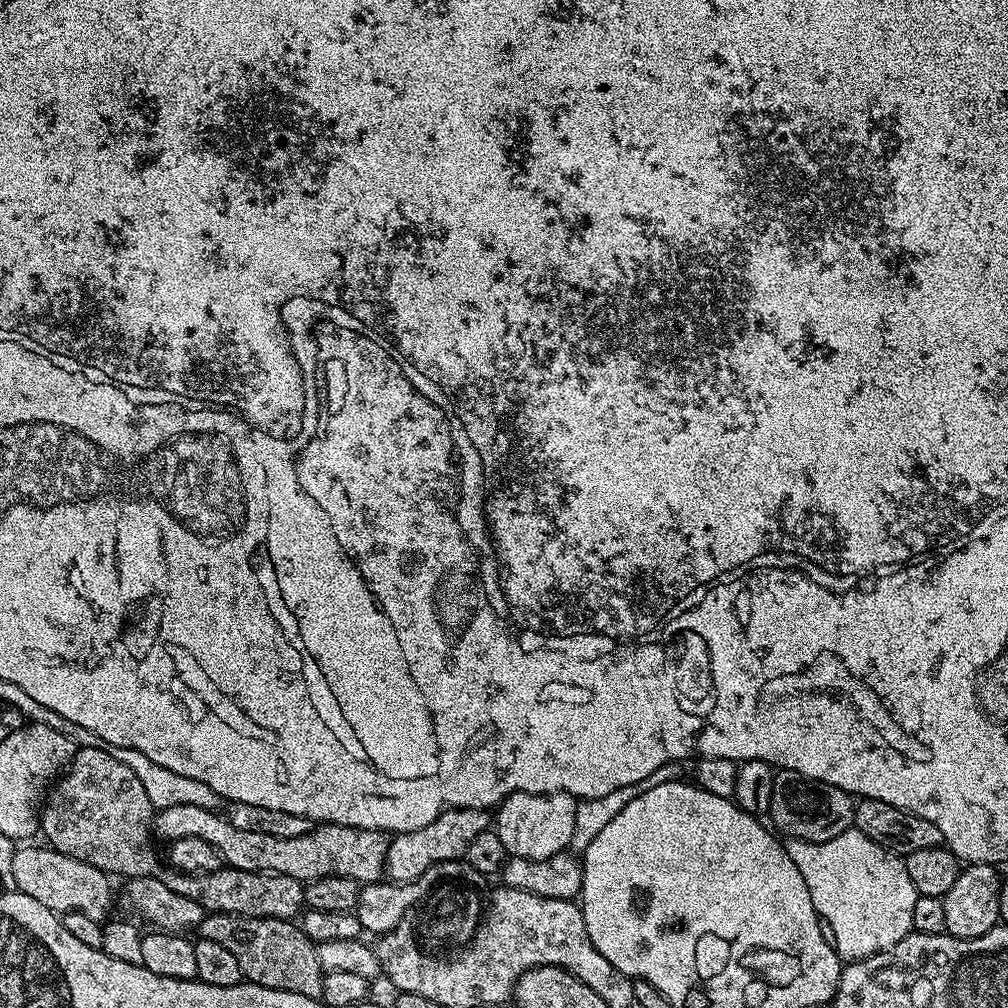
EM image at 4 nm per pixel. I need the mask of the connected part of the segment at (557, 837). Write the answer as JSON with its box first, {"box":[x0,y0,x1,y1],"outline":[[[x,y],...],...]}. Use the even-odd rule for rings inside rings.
{"box":[494,792,578,860],"outline":[[[515,792],[510,794],[499,804],[494,812],[494,831],[500,839],[509,857],[517,856],[527,860],[545,860],[554,854],[565,851],[574,834],[574,822],[578,819],[576,812],[577,797],[568,796],[565,792]]]}

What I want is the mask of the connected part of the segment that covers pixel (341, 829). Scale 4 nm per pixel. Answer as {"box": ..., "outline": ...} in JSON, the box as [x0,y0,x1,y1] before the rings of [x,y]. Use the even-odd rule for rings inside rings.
{"box":[154,804,389,886],"outline":[[[179,804],[161,808],[154,816],[154,832],[164,842],[180,838],[202,838],[210,842],[224,859],[225,865],[251,872],[277,872],[301,882],[325,880],[331,876],[354,878],[363,886],[375,884],[384,876],[384,863],[389,837],[373,828],[355,828],[321,823],[298,838],[274,838],[270,834],[257,834],[251,830],[238,830],[219,811]]]}

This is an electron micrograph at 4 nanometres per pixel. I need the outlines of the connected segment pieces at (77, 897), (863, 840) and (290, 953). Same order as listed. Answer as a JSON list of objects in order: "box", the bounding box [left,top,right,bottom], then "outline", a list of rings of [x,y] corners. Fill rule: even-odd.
[{"box":[12,844,112,922],"outline":[[[24,844],[16,848],[12,867],[17,891],[57,914],[77,911],[96,922],[105,921],[112,902],[112,882],[108,874],[51,846],[34,845]]]},{"box":[786,826,918,961],"outline":[[[855,826],[847,828],[842,834],[838,834],[838,838],[830,838],[826,842],[806,842],[805,840],[789,839],[786,847],[790,858],[794,862],[794,866],[798,866],[798,874],[802,874],[802,882],[806,882],[806,890],[810,890],[810,902],[814,902],[814,910],[820,916],[821,921],[830,926],[832,947],[835,948],[836,955],[840,957],[841,961],[864,960],[867,956],[873,956],[882,950],[890,950],[890,946],[902,942],[902,938],[906,938],[909,932],[912,931],[914,902],[918,893],[914,882],[910,882],[910,874],[906,874],[906,866],[903,859],[897,853],[878,846],[878,842],[866,838],[866,834],[862,834]]]},{"box":[198,912,324,998],"outline":[[[229,912],[205,915],[198,929],[199,939],[222,942],[242,966],[244,980],[274,990],[290,990],[290,994],[306,994],[317,998],[322,994],[324,971],[318,962],[316,945],[300,929],[299,923],[278,918],[232,916]]]}]

